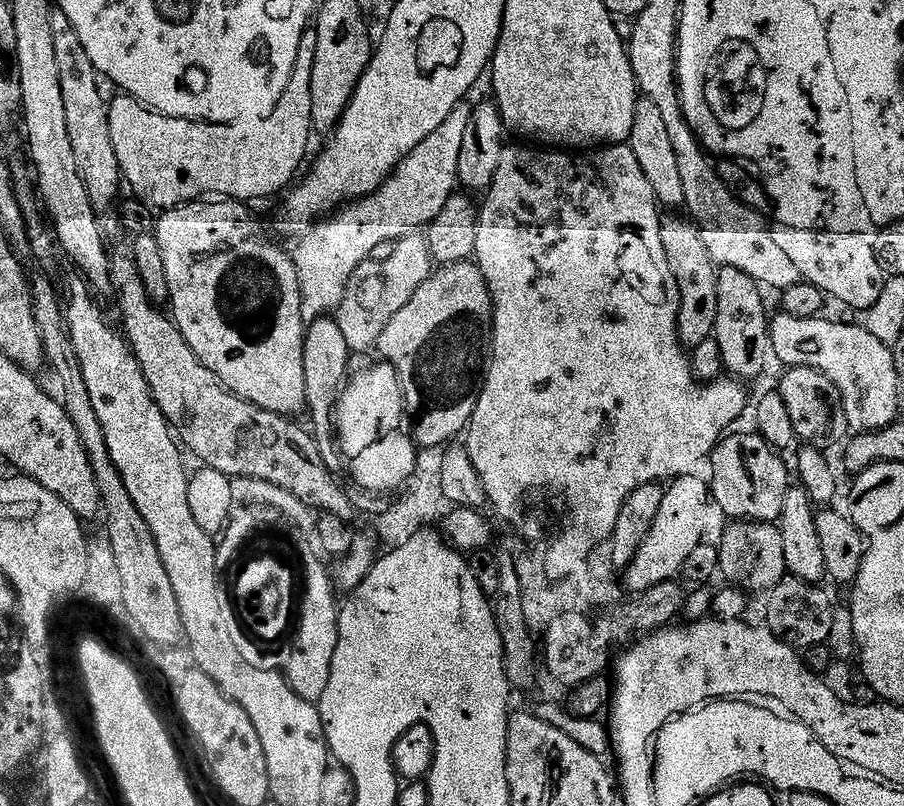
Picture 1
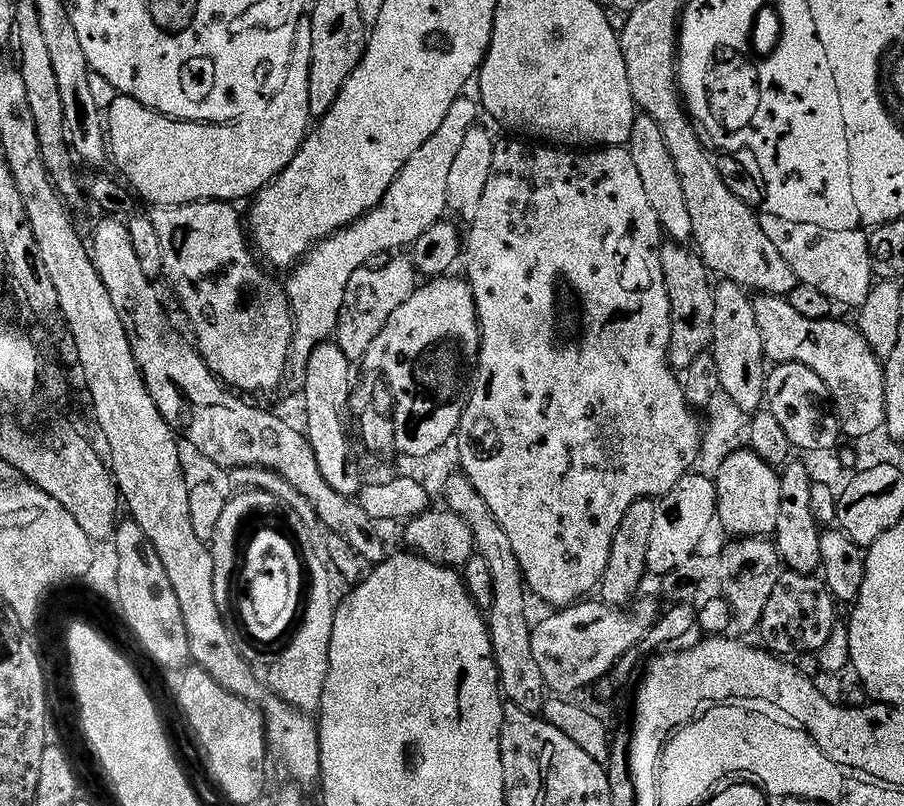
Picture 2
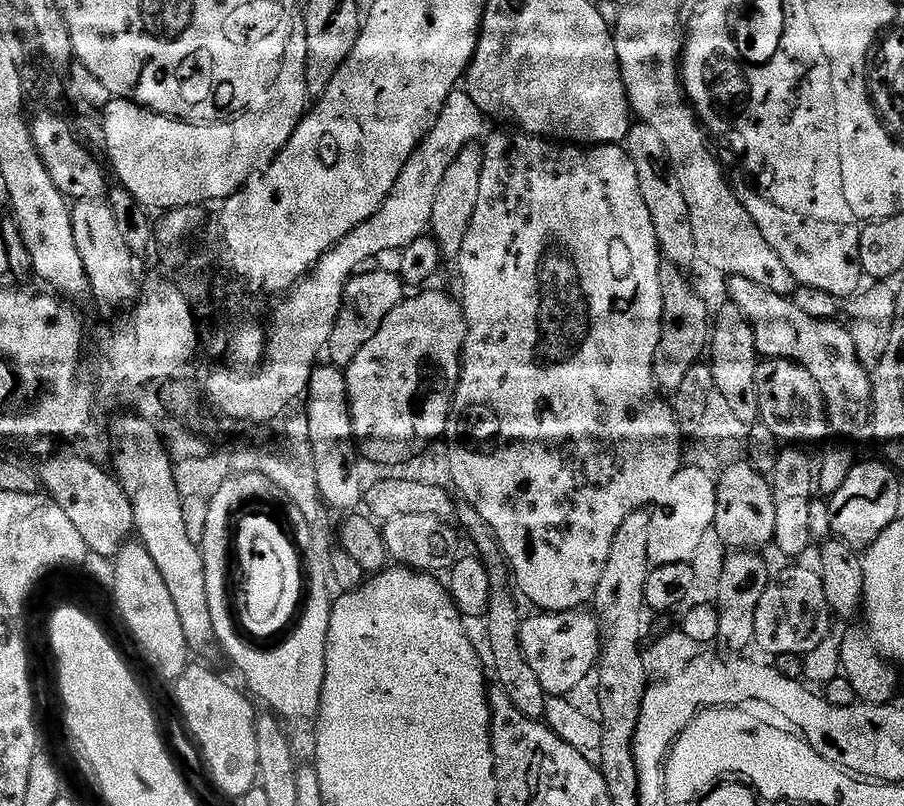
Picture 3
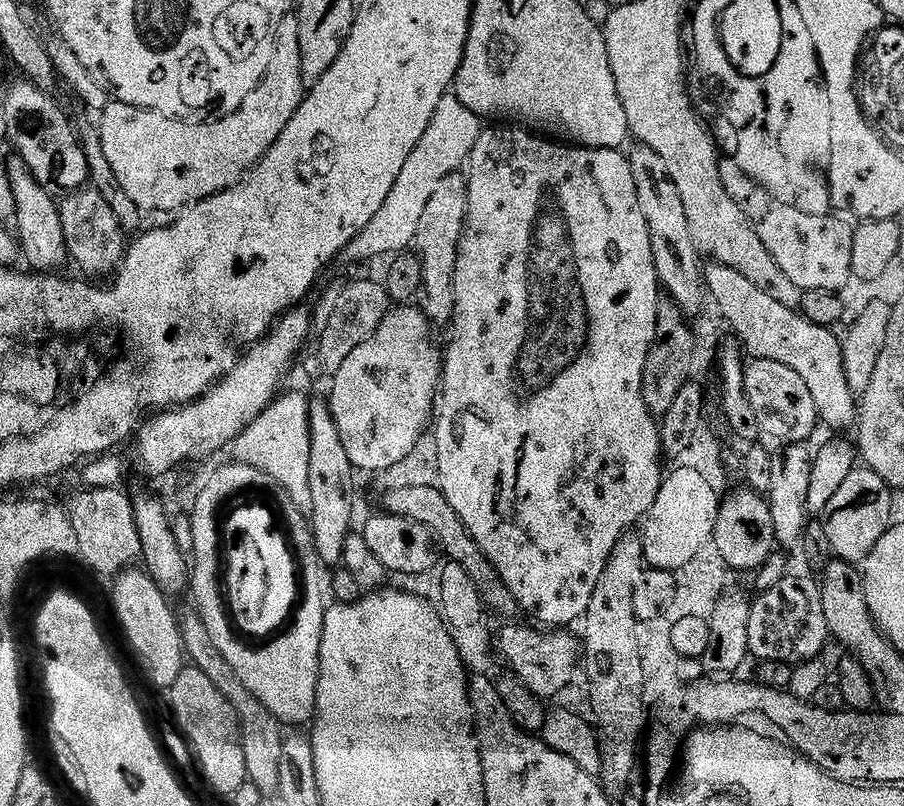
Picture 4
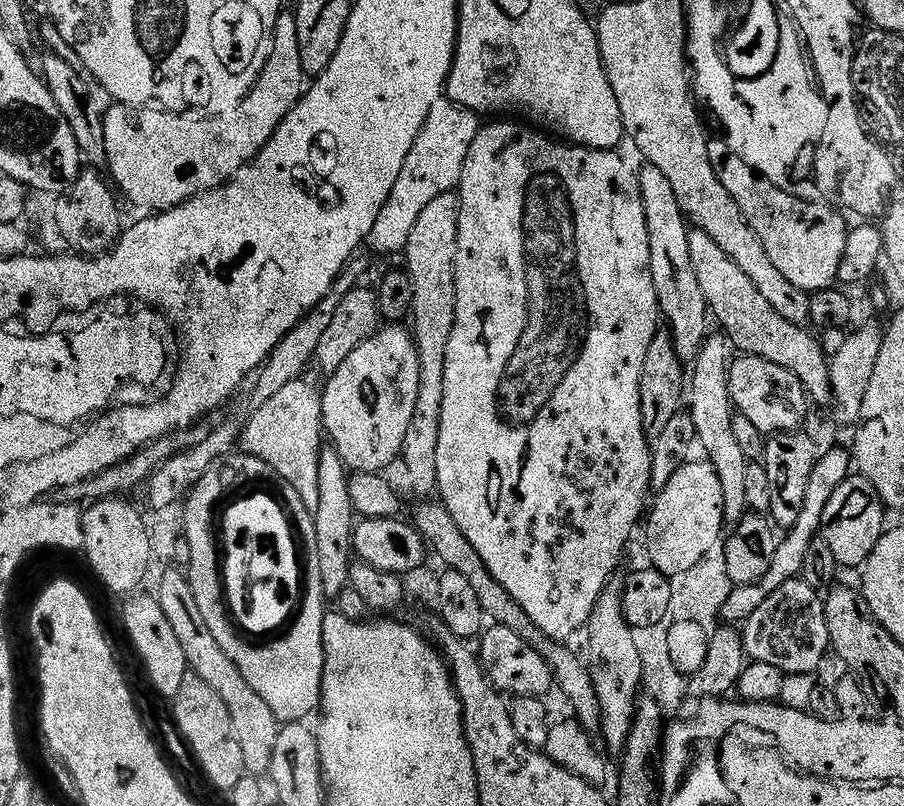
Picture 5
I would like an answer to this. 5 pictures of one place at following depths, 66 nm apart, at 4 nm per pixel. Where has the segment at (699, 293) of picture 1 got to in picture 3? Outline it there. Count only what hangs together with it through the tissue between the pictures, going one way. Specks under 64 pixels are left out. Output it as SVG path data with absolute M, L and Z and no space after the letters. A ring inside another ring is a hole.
M667 262L660 265L660 281L662 282L662 334L658 338L658 350L654 350L654 378L657 389L664 394L674 394L678 386L682 386L682 378L686 378L696 364L701 363L703 354L710 344L710 316L708 320L708 304L702 297L696 296L692 284L685 273L675 264Z

